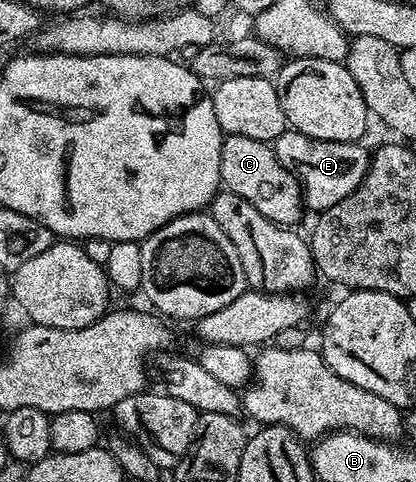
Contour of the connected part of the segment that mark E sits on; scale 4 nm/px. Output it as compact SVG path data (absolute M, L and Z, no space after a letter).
M285 130L274 141L276 157L286 170L290 170L300 181L300 187L304 194L305 205L313 208L313 213L319 214L325 208L342 202L364 182L364 176L368 172L370 163L369 149L364 149L363 143L357 142L326 142L318 138L310 138L306 134L295 130Z

